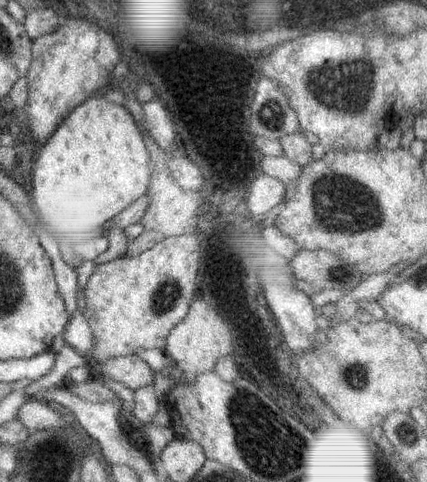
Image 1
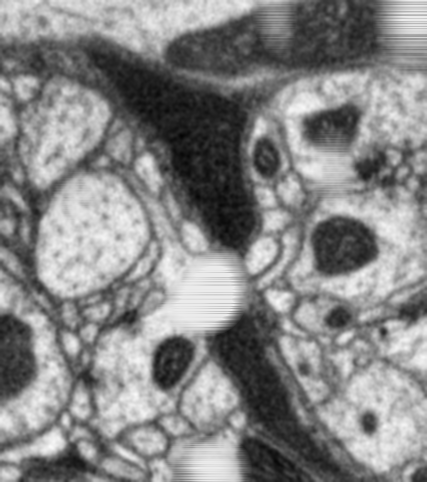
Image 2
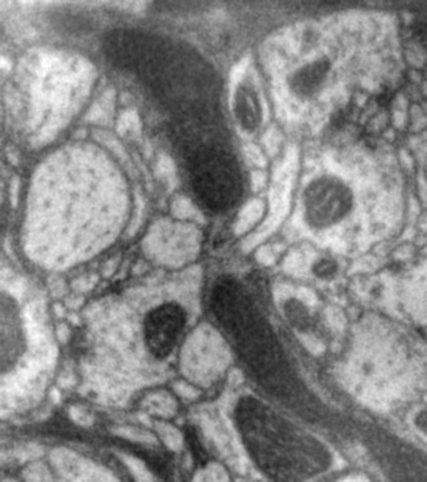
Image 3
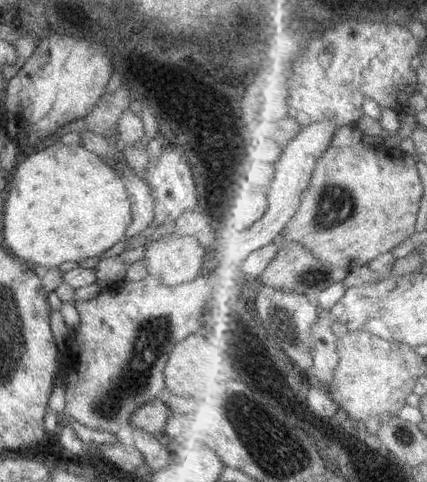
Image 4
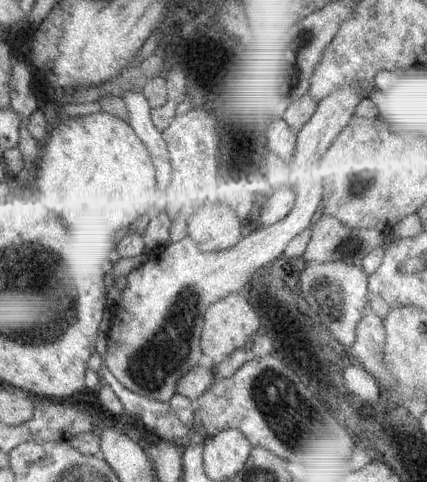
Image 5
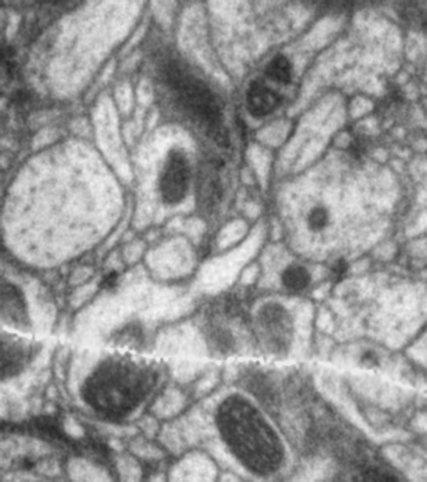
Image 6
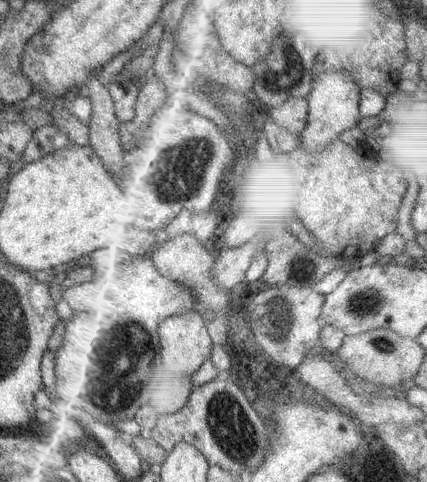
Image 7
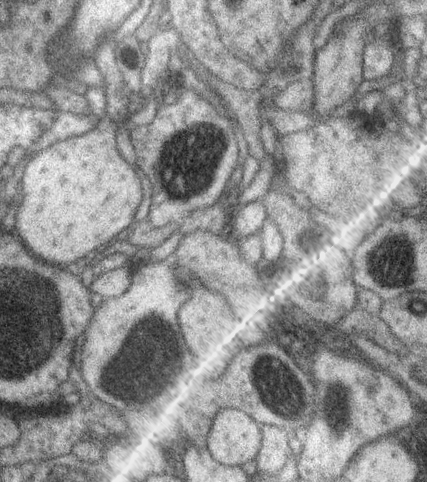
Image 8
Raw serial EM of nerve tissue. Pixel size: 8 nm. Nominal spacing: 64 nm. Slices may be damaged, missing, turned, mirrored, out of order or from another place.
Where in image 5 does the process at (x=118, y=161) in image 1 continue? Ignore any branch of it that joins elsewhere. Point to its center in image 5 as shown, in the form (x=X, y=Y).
(x=98, y=172)

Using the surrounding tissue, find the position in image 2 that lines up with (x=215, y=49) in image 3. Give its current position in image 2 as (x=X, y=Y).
(x=240, y=95)

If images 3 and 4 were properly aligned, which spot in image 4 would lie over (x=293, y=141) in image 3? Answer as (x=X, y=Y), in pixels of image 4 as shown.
(x=308, y=141)

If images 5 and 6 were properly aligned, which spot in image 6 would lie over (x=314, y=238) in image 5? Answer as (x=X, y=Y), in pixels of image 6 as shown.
(x=269, y=268)

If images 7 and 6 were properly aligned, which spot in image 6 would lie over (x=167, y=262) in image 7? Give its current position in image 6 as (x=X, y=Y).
(x=157, y=269)

